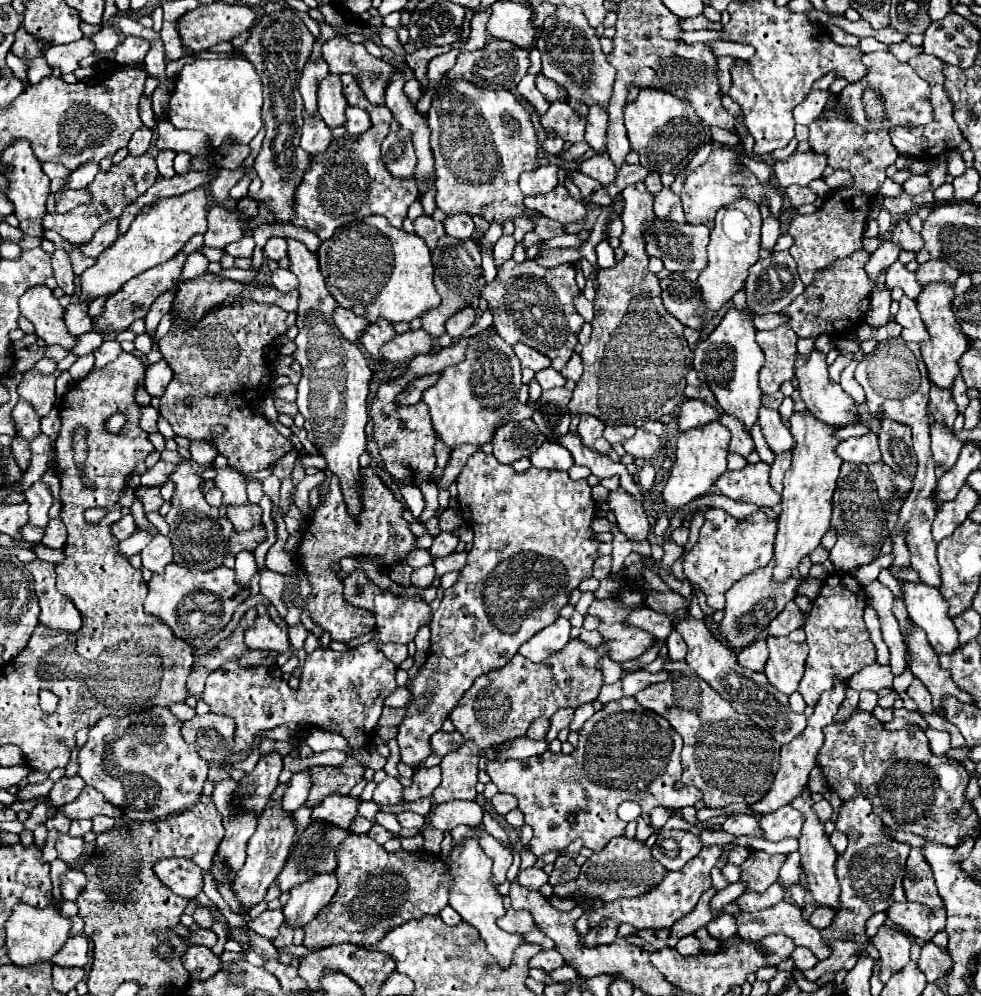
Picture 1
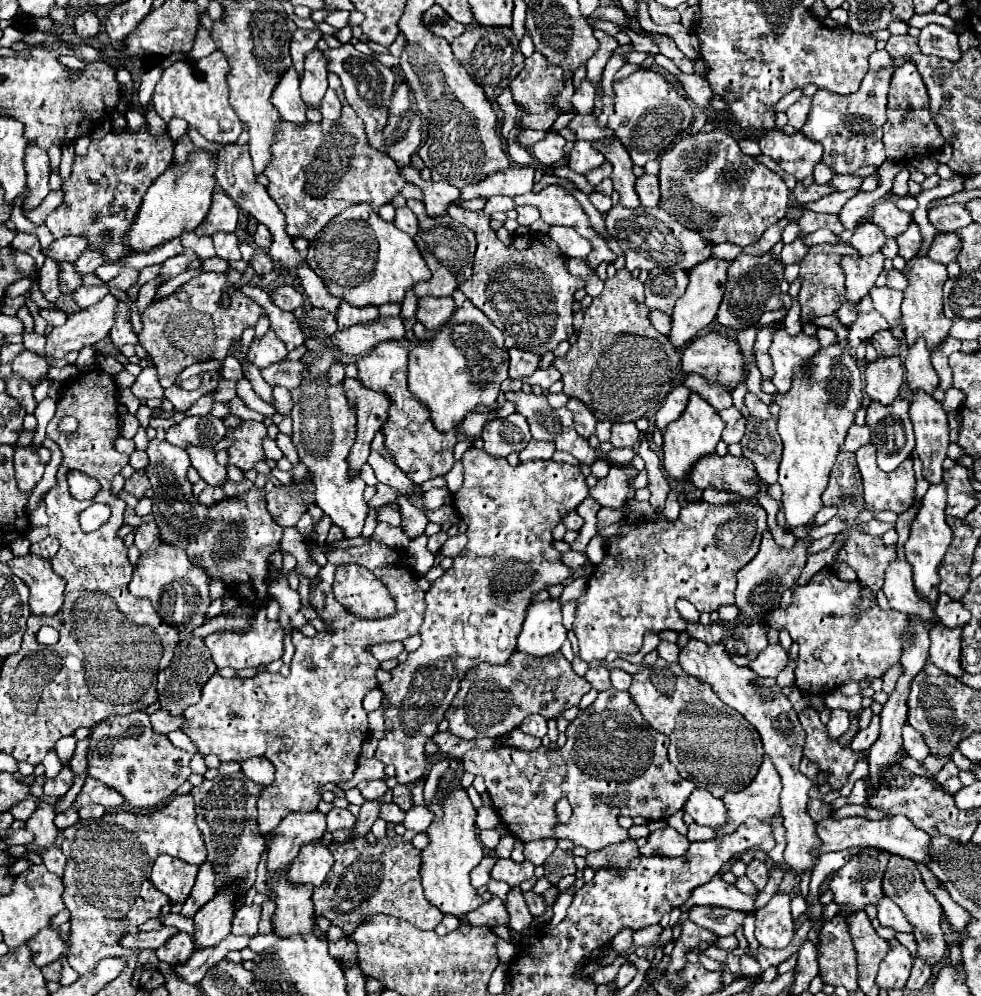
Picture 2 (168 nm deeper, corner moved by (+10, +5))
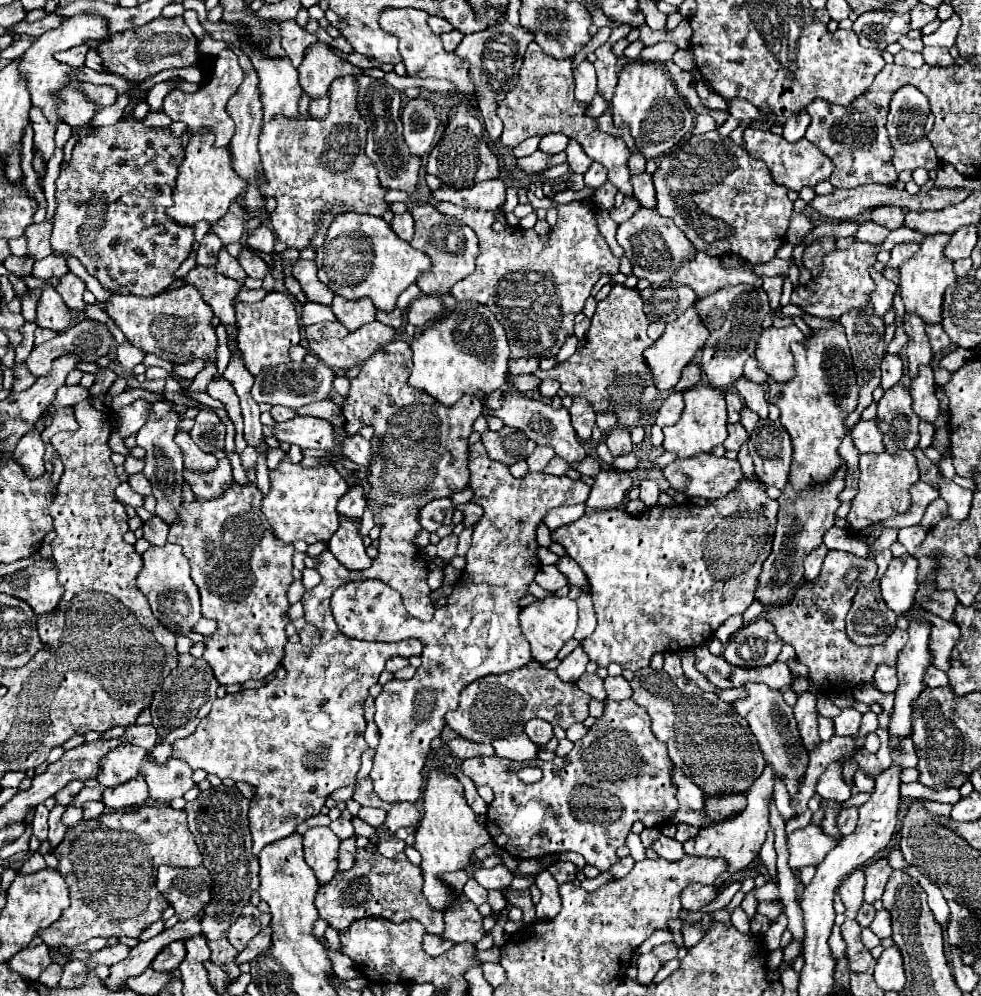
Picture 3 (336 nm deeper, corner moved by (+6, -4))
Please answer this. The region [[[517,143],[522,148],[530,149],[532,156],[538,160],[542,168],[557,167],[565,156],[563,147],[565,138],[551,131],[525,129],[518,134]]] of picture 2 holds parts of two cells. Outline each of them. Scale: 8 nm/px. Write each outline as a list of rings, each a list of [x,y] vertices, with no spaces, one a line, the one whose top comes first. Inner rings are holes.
[[[525,129],[518,134],[518,138],[516,138],[517,143],[522,146],[522,148],[530,148],[530,146],[534,145],[534,142],[538,142],[541,138],[546,137],[547,131],[539,131],[539,130],[530,130]]]
[[[547,131],[546,137],[541,138],[538,142],[534,142],[530,146],[532,156],[538,160],[542,168],[550,168],[550,166],[557,167],[563,162],[565,156],[563,147],[566,144],[565,138],[560,134]]]

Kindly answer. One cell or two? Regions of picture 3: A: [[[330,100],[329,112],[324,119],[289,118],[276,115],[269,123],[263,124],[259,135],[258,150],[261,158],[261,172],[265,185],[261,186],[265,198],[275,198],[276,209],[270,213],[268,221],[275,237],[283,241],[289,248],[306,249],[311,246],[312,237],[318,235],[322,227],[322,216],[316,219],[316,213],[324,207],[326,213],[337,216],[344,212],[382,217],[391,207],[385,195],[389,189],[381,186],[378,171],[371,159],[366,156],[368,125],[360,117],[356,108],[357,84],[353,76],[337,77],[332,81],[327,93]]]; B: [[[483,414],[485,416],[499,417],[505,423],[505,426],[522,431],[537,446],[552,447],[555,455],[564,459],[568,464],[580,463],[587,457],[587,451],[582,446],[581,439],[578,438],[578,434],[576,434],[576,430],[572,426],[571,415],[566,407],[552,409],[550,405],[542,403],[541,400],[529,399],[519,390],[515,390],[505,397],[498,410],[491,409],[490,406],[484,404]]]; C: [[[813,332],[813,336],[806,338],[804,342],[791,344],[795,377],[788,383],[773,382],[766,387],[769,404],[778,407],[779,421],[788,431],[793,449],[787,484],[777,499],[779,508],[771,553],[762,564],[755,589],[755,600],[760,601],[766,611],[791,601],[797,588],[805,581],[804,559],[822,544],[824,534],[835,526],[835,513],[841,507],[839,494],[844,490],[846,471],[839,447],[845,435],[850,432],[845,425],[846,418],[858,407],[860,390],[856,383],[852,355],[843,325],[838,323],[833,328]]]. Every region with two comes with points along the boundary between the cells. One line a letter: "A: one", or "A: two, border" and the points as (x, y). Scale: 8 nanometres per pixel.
A: one
B: one
C: two, border (842, 461), (833, 477), (821, 485), (796, 491), (787, 484)

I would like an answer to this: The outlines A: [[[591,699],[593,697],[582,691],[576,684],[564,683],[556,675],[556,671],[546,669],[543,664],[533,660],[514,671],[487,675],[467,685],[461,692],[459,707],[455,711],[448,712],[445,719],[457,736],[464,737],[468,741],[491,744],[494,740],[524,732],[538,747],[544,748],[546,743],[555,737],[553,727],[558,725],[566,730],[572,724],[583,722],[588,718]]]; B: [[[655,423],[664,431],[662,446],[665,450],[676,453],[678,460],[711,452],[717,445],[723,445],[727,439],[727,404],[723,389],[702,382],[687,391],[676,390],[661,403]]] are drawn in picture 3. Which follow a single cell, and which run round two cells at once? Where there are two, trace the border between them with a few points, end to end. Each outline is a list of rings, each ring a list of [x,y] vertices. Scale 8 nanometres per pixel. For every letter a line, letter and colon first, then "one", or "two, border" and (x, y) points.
A: two, border (553, 726), (547, 720), (536, 717), (524, 726), (523, 731)
B: two, border (683, 392), (683, 408), (679, 419), (670, 425), (662, 427)

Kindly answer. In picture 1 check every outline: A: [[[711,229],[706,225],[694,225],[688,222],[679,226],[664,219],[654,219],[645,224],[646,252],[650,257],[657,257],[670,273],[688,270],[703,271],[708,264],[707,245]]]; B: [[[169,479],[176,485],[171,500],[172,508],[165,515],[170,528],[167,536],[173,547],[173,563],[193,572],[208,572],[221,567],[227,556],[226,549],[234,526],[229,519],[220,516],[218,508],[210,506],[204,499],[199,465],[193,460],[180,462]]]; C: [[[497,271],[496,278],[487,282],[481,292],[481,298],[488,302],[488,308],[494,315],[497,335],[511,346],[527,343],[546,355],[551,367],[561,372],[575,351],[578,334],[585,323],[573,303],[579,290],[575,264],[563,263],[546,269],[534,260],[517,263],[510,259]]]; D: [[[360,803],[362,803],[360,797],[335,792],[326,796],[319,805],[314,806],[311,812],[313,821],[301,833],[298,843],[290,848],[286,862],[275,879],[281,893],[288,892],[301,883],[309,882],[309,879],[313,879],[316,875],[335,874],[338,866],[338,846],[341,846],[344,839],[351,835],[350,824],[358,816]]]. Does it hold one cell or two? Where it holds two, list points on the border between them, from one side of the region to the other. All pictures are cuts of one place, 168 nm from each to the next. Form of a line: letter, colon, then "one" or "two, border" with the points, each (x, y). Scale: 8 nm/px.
A: one
B: one
C: one
D: two, border (313, 821), (327, 821), (337, 826), (349, 828)

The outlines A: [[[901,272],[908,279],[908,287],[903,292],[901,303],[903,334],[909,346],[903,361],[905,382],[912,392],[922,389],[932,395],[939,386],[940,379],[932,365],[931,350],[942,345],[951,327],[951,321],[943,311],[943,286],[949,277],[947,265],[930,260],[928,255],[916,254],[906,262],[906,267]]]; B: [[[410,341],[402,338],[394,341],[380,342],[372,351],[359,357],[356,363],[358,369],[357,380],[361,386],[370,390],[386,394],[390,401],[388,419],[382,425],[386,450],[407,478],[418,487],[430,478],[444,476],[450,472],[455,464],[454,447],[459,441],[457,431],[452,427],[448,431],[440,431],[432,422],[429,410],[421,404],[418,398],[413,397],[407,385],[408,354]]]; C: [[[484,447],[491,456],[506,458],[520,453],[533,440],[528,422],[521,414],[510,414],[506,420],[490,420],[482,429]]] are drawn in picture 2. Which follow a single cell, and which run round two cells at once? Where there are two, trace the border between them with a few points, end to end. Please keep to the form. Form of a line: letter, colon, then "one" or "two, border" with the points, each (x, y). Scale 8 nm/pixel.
A: two, border (909, 346), (920, 336), (930, 350)
B: one
C: one

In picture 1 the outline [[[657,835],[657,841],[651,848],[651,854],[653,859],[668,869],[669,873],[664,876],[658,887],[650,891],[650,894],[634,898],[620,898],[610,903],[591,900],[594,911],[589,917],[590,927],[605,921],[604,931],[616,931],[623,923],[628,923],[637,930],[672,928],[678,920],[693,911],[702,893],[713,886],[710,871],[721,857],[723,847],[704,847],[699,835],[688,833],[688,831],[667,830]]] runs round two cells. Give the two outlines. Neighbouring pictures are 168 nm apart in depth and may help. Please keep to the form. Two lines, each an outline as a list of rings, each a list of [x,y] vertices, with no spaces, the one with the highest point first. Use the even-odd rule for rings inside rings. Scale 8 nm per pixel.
[[[662,831],[651,848],[653,859],[669,871],[679,871],[702,850],[699,835],[688,831]]]
[[[702,846],[702,850],[696,857],[692,858],[679,871],[669,871],[660,882],[660,885],[650,891],[650,894],[634,898],[620,898],[610,903],[603,903],[602,900],[596,899],[591,900],[594,911],[589,917],[589,926],[593,927],[594,924],[605,921],[604,931],[616,931],[619,929],[619,925],[623,923],[628,923],[637,930],[672,928],[678,920],[693,911],[702,893],[713,886],[710,880],[710,871],[717,864],[716,862],[722,853],[723,847]]]

